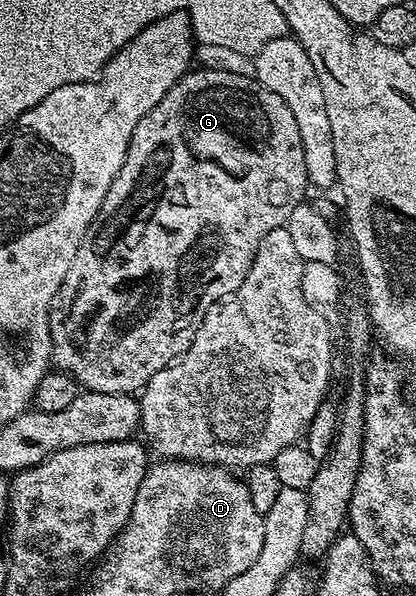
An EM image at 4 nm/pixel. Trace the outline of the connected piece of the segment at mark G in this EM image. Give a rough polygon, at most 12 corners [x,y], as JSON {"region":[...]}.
{"region":[[190,69],[139,120],[47,315],[132,394],[310,185],[291,108]]}

